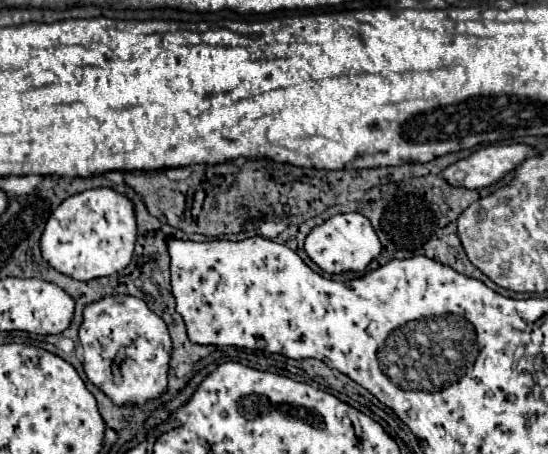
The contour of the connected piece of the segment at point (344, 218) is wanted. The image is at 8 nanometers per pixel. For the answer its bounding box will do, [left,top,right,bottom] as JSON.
[305,212,381,274]

